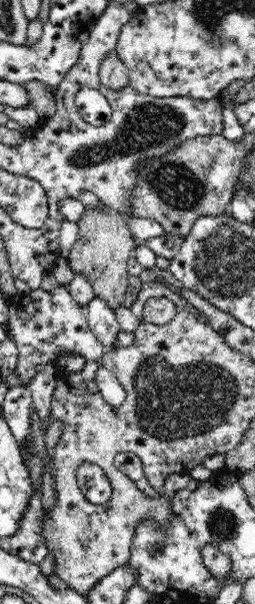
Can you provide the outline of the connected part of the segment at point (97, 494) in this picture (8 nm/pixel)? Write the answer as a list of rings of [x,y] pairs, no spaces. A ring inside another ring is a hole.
[[[88,461],[83,462],[76,476],[81,493],[92,505],[104,505],[110,499],[113,489],[103,468]]]

